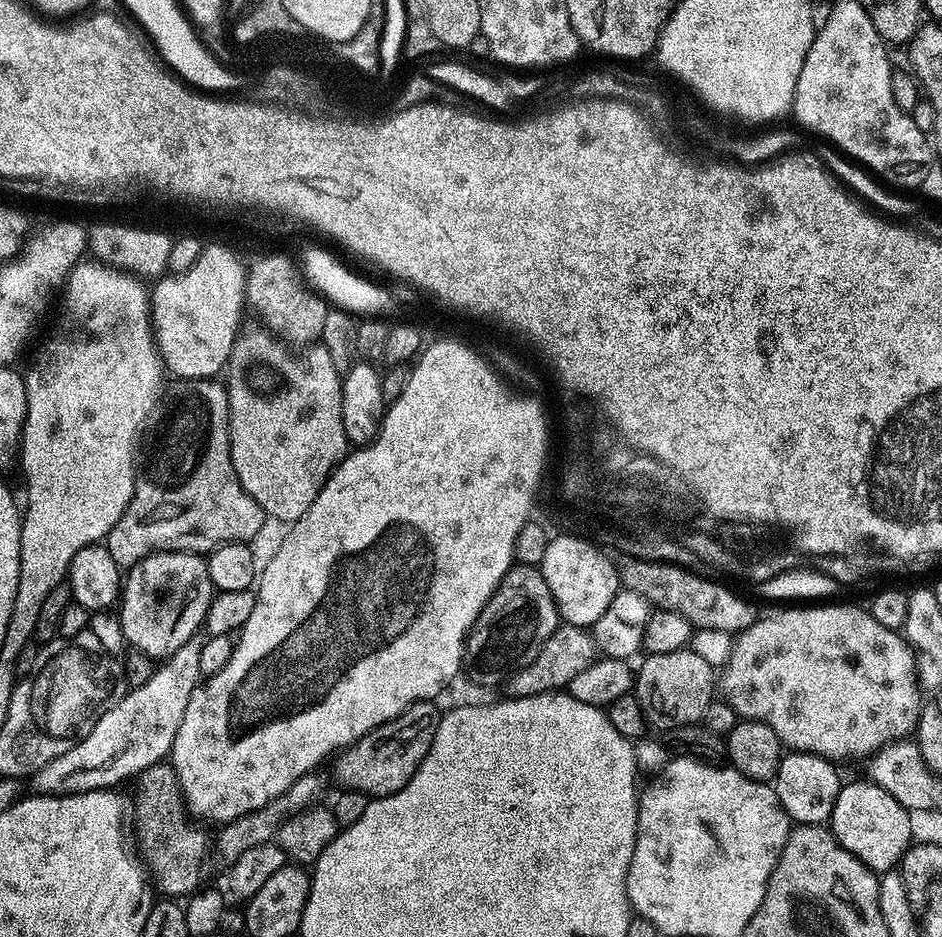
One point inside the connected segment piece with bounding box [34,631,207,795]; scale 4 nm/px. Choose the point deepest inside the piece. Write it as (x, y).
(138, 732)

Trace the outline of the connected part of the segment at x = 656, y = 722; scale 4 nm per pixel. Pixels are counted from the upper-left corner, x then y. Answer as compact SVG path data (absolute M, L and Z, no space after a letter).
M691 647L679 648L670 654L648 654L643 657L645 660L640 664L640 673L634 676L634 695L640 703L640 714L644 718L645 725L649 729L665 728L671 730L681 728L687 724L699 724L706 708L714 699L714 693L718 688L717 673L705 662L698 653L692 651Z

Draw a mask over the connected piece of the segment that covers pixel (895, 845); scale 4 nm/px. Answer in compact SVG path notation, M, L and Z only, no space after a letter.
M861 778L841 787L834 802L830 831L836 841L850 850L850 854L857 856L867 868L883 874L893 871L899 865L909 844L913 843L908 814L908 809L903 808L893 796L886 794L882 786Z

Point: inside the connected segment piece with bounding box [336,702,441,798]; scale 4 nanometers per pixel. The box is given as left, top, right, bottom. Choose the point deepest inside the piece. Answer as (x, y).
(379, 764)

